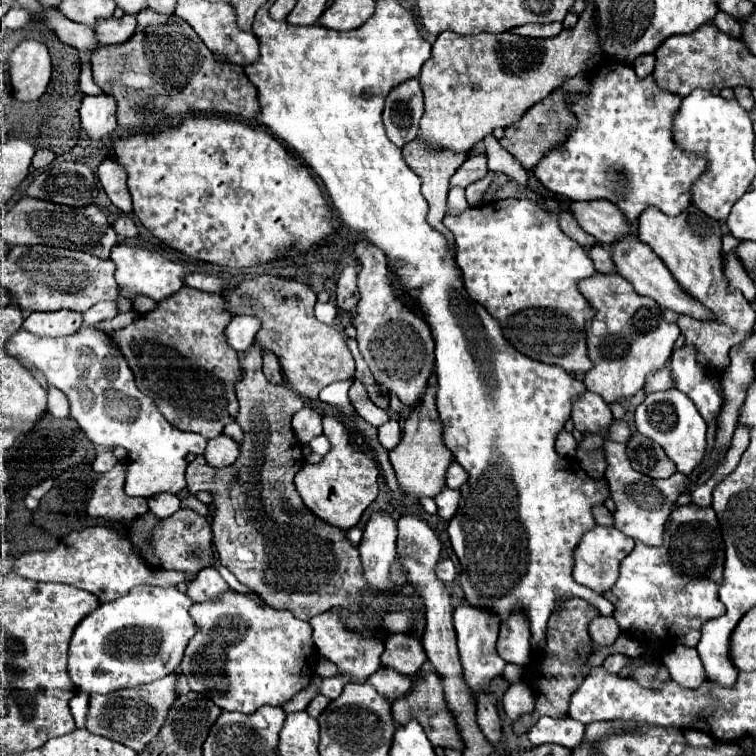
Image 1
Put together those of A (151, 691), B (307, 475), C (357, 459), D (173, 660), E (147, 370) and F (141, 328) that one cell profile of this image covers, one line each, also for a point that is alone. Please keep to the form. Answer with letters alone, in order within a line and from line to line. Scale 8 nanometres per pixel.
A
B C
D
E F

